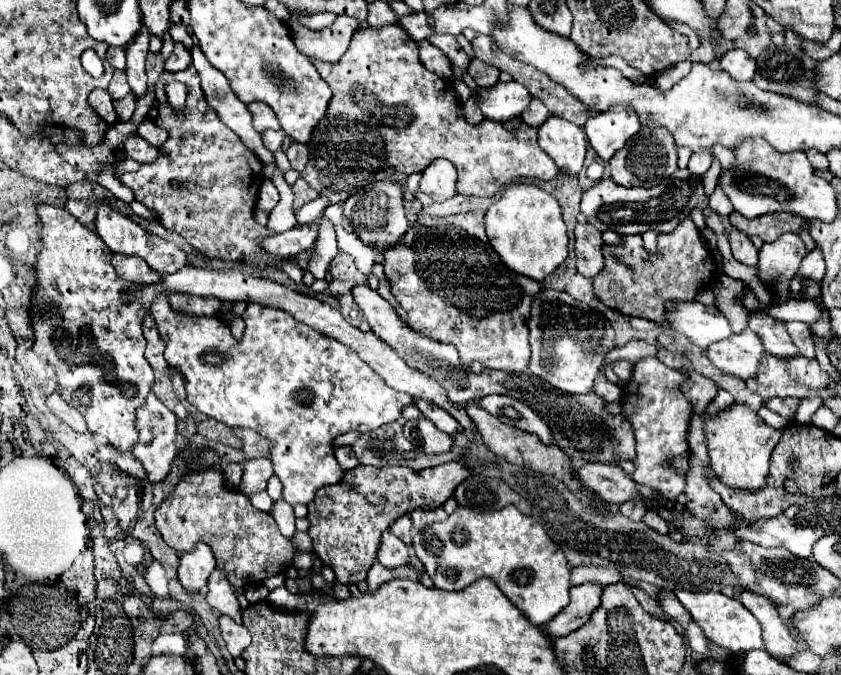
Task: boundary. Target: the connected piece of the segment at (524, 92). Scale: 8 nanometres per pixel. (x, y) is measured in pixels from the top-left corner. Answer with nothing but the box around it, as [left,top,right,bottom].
[480,81,532,121]

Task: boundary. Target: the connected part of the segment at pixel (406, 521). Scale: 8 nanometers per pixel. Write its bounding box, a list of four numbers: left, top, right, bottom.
[390,517,412,545]

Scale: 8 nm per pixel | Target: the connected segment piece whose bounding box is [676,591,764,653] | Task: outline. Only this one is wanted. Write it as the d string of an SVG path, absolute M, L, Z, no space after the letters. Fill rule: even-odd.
M676 591L678 601L682 601L682 605L686 607L686 611L694 617L694 621L704 629L706 637L710 637L710 641L714 641L716 645L732 651L732 653L740 653L746 649L764 649L762 645L762 637L760 637L760 623L752 617L752 613L738 601L738 599L730 599L722 593L692 593L692 591Z

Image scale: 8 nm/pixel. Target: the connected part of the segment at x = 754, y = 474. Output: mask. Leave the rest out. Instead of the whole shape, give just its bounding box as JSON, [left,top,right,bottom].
[704,405,782,491]

